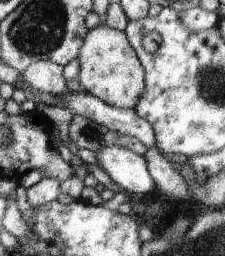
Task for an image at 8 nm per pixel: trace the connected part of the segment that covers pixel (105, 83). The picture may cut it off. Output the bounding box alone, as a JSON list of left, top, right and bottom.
[76,25,147,110]

